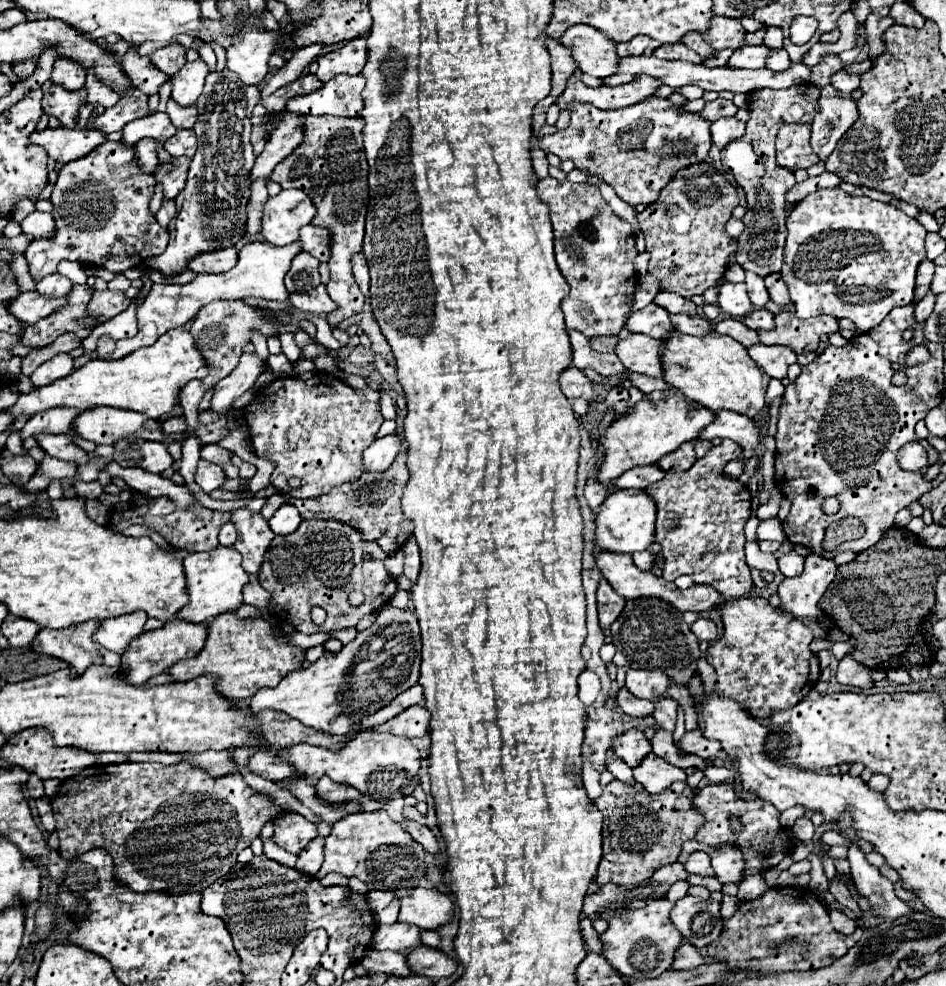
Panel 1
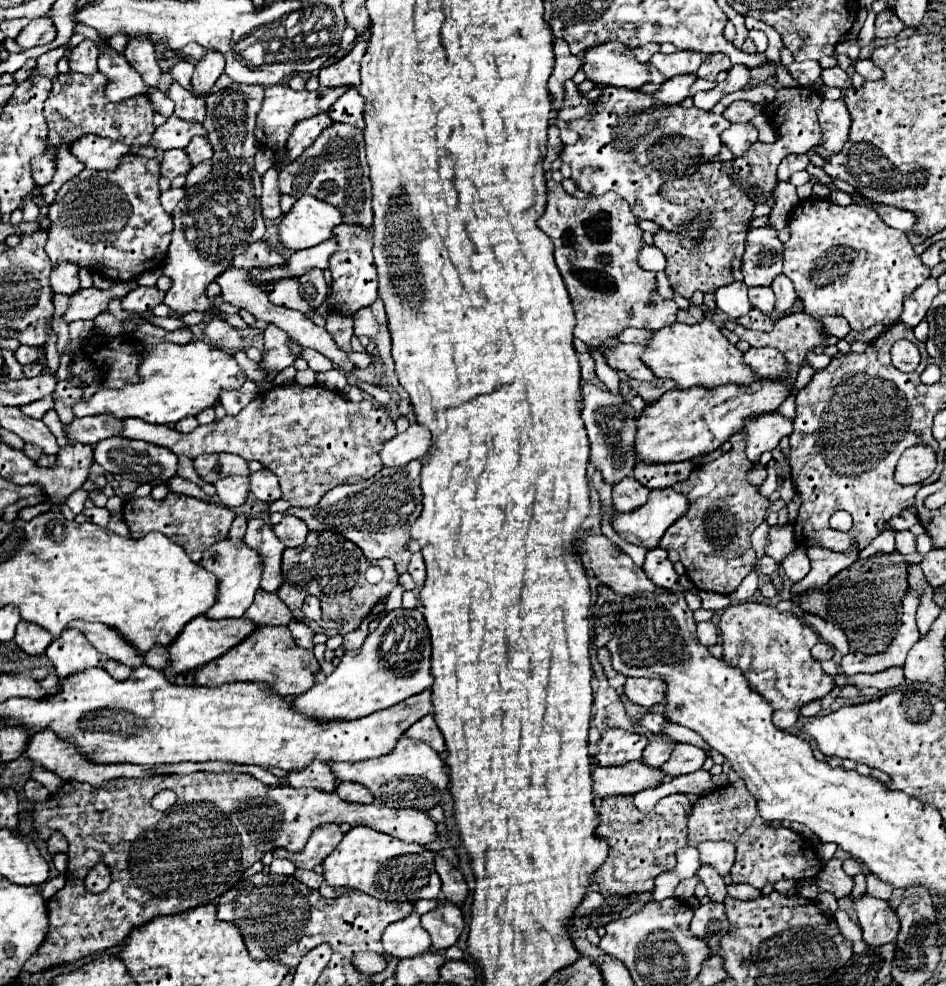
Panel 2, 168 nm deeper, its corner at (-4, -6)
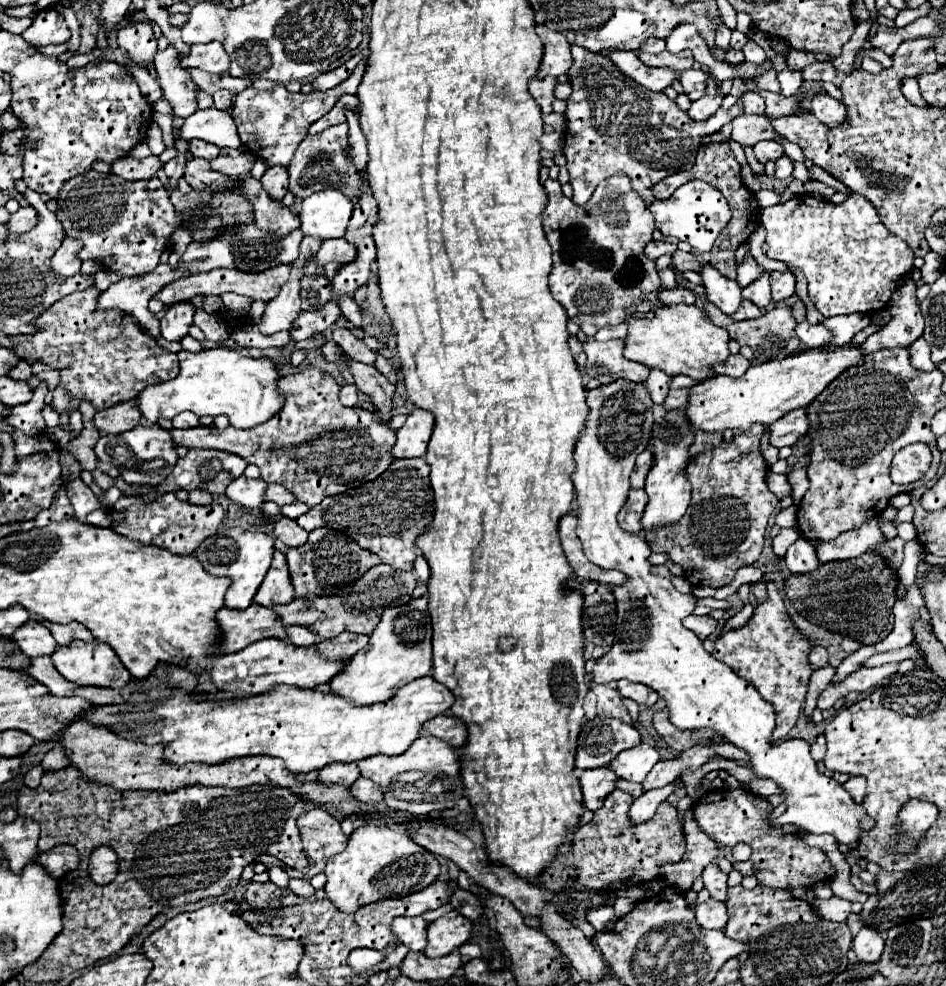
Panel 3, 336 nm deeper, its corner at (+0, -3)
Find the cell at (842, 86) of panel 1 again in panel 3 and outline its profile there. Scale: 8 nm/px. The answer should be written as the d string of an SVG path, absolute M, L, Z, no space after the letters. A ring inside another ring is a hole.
M815 62L803 70L803 80L821 80L821 82L833 82L837 76L837 70L831 62Z

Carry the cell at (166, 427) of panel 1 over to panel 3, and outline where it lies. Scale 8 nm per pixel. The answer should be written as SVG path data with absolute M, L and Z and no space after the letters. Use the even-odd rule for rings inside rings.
M181 412L173 418L173 428L195 428L199 426L199 416L193 412Z

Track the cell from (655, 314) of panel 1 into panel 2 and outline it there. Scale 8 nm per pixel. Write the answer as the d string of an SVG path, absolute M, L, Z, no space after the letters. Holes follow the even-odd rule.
M631 327L631 329L623 329L617 339L619 339L621 343L641 343L641 345L645 345L651 335L653 335L653 331L647 331L647 329L633 329L633 327Z

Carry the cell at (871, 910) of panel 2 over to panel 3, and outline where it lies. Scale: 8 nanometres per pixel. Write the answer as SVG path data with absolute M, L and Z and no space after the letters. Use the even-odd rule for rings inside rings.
M863 926L853 938L853 950L857 952L857 958L861 962L877 962L883 954L883 946L885 938L881 936L881 932L875 932L875 928Z

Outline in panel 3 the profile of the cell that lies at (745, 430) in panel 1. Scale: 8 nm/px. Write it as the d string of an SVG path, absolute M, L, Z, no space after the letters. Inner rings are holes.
M803 408L789 412L787 416L779 418L775 424L769 426L769 444L775 448L793 446L801 436L805 436L807 428L809 424L807 424Z

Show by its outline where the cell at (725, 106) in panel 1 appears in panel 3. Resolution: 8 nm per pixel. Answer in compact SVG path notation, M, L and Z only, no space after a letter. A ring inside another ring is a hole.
M745 92L741 94L741 104L745 114L765 114L765 100L759 96L759 92Z

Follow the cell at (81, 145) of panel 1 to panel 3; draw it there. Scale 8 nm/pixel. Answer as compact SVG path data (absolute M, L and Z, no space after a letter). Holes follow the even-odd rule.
M121 156L119 160L111 162L111 172L125 180L143 180L155 176L161 166L163 162L157 156L147 156L147 158Z

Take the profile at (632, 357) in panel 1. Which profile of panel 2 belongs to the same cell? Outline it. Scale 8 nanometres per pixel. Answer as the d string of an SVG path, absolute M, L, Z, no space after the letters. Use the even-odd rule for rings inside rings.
M617 343L609 351L605 351L605 363L611 369L625 371L631 379L651 381L655 377L653 371L639 359L643 349L645 349L643 345L623 345L623 343Z

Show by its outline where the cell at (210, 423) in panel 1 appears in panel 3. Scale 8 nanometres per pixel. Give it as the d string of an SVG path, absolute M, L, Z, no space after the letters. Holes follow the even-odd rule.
M313 359L311 364L301 368L295 374L283 376L279 380L279 392L283 392L285 404L283 408L267 420L267 424L259 424L249 430L239 430L227 426L225 430L219 430L215 426L197 426L189 430L169 430L175 446L185 448L213 448L213 450L225 450L231 454L237 454L245 458L249 464L257 464L261 468L261 478L265 482L277 482L283 484L289 492L295 492L295 500L305 502L307 506L315 506L325 496L341 494L349 488L357 488L363 482L375 480L379 474L383 474L389 464L395 460L391 454L391 448L395 444L395 432L389 424L383 424L375 412L369 412L365 408L353 406L347 408L339 402L339 384L335 378L321 374L315 366Z

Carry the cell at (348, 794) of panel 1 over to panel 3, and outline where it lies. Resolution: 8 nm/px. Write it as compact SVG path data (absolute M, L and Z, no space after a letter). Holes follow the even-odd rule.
M363 776L355 780L355 784L349 788L349 792L359 802L367 802L367 804L379 804L379 802L383 802L383 794L381 794L379 786L375 782L363 778Z

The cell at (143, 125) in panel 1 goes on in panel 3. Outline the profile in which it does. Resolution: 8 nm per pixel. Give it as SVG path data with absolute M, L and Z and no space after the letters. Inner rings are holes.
M215 108L197 110L195 114L187 116L183 126L177 130L177 138L181 140L205 140L217 146L239 148L241 140L237 136L237 126L227 112L219 112Z

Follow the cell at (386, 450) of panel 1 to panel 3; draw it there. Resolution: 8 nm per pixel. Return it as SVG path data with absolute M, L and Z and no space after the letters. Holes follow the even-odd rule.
M415 408L403 428L397 430L397 442L393 446L395 458L417 458L425 456L427 442L433 432L433 414Z

